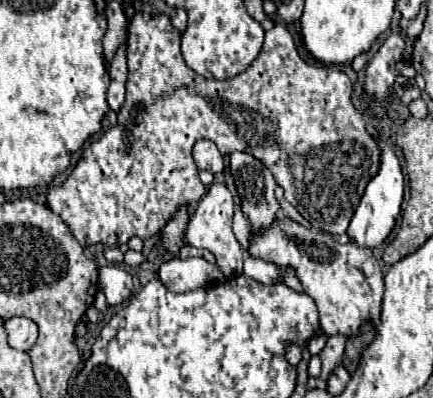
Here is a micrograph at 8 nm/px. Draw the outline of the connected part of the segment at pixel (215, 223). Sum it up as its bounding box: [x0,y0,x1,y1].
[185,183,245,277]

